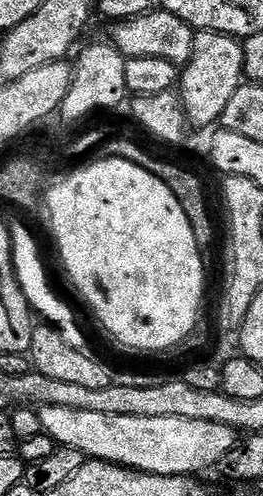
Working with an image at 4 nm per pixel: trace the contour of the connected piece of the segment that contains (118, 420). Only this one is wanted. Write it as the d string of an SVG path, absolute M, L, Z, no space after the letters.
M40 406L41 427L58 446L75 447L83 451L86 459L106 461L112 465L123 465L126 469L138 469L151 475L201 475L204 469L220 466L221 460L235 447L239 440L238 430L223 423L207 423L203 419L179 419L164 417L151 419L147 415L103 415L103 411L79 411L79 407Z

